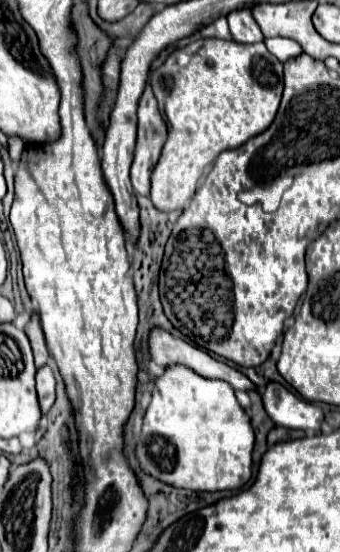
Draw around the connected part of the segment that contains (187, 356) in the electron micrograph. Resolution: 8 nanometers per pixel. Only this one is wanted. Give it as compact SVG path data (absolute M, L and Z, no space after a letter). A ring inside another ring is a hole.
M152 329L148 345L150 345L152 361L164 369L172 367L172 365L186 365L188 369L196 371L198 375L202 375L206 379L228 381L236 391L256 389L254 383L238 369L228 367L222 361L216 361L206 351L198 349L195 345L190 345L180 337L170 335L164 329Z

